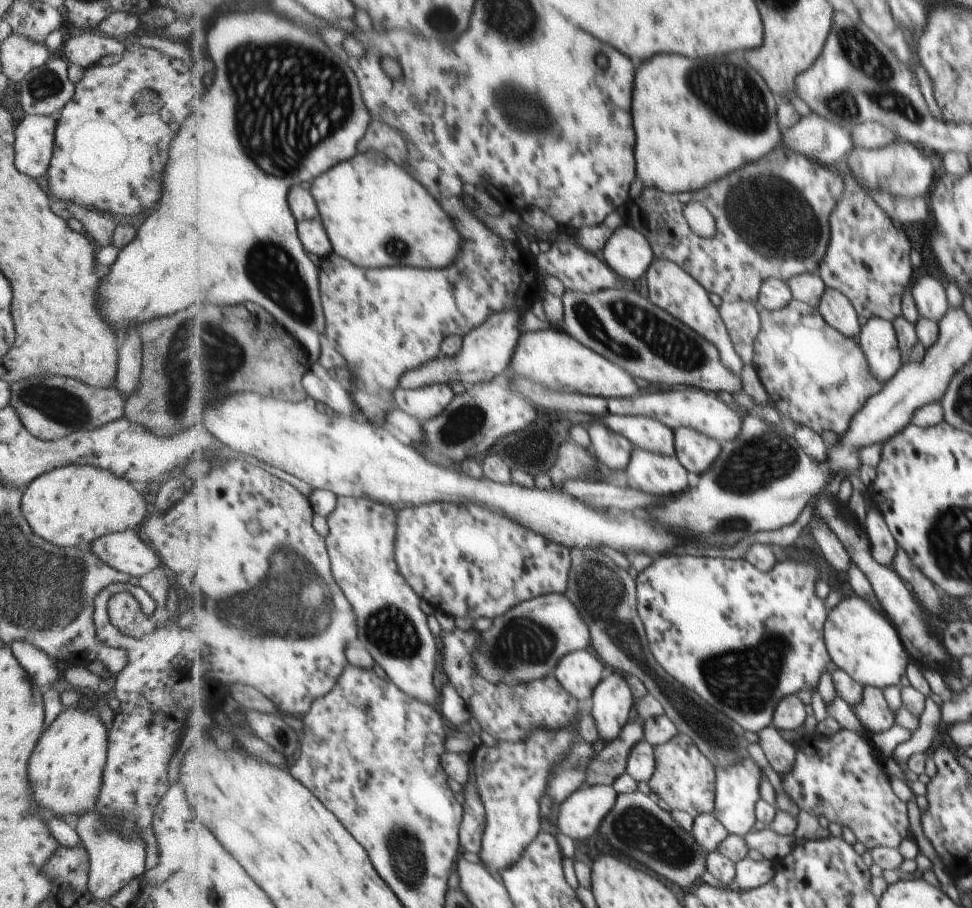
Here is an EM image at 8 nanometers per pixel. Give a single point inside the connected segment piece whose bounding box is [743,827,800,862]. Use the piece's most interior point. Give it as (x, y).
(772, 845)

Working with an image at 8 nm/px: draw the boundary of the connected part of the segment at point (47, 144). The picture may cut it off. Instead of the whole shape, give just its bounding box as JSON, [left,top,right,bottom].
[13,115,55,183]

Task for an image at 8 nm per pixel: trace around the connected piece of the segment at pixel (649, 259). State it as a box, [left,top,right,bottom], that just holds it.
[603,222,657,280]

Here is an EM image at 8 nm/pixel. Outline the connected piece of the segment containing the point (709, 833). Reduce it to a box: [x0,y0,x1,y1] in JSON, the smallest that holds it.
[693,814,731,853]

